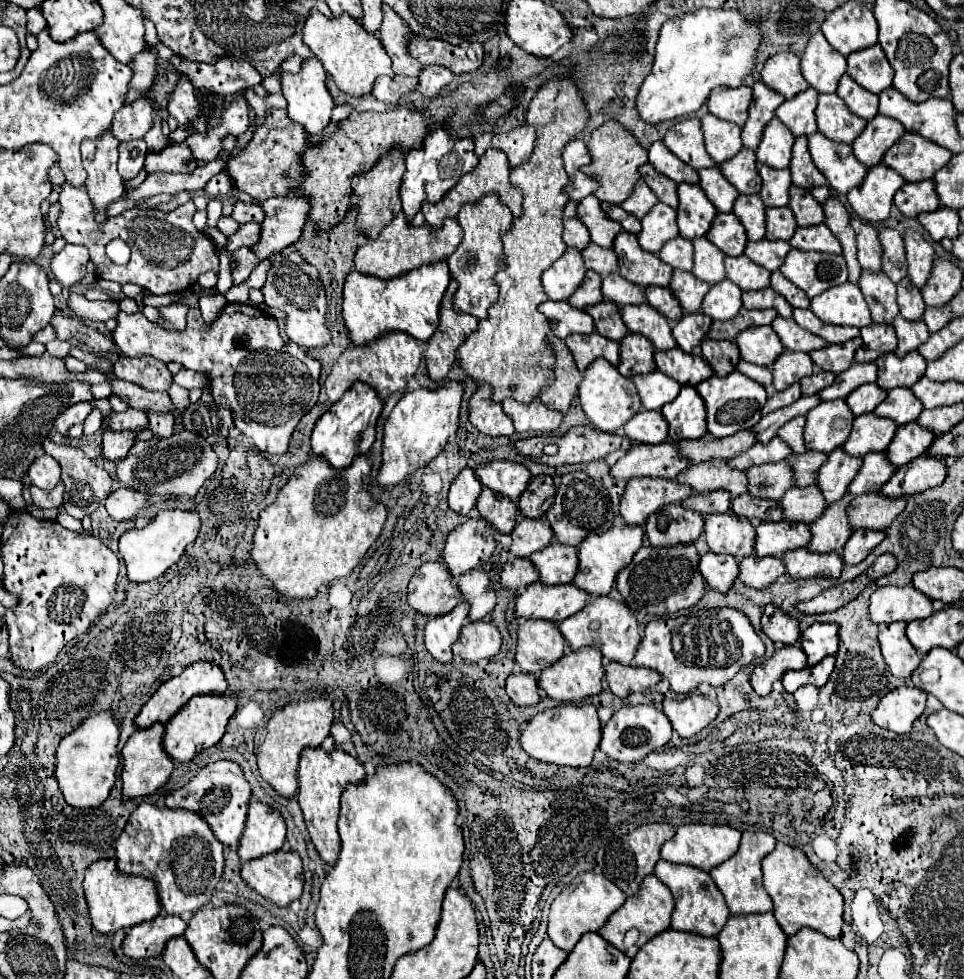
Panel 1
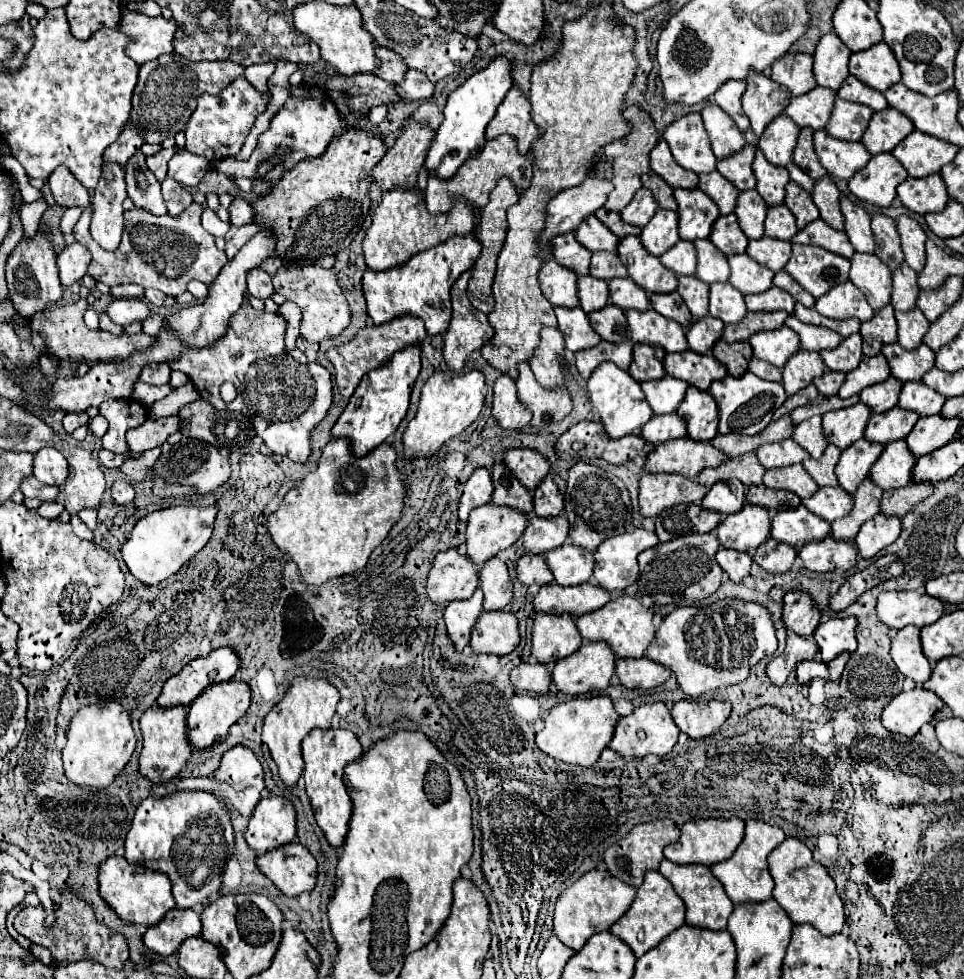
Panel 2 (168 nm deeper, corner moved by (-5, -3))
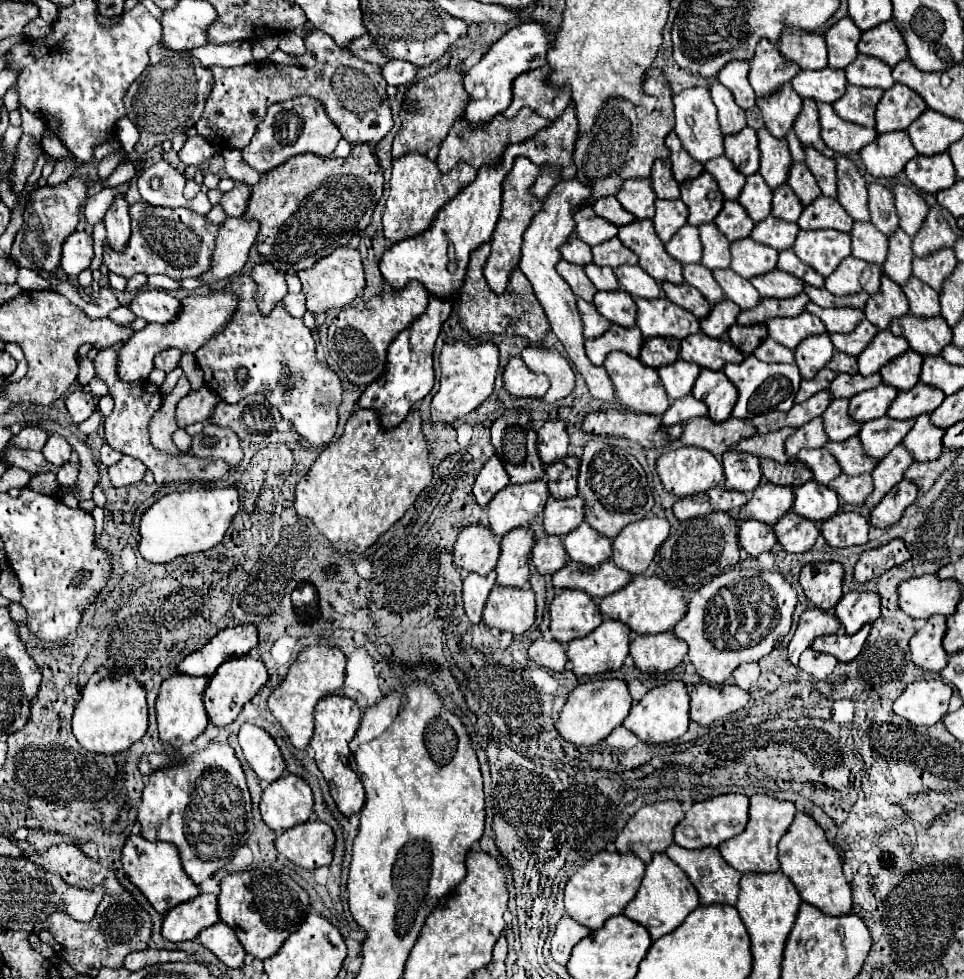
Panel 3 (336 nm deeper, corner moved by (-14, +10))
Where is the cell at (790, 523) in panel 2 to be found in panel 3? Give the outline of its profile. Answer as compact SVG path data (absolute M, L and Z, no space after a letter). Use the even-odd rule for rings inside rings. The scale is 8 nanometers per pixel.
M810 480L794 490L792 512L812 522L824 522L838 512L838 496L830 488Z

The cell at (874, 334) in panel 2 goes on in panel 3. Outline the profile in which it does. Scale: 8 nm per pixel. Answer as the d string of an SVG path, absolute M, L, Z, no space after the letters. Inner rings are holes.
M884 276L880 292L876 296L870 296L864 314L878 330L886 330L894 318L908 314L906 294L894 280Z

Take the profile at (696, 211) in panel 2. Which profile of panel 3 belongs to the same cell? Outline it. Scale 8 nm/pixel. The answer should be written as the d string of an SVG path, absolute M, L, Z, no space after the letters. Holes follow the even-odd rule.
M702 172L698 178L684 180L680 184L680 192L682 192L684 204L690 210L688 224L692 224L692 226L700 226L700 224L712 222L716 218L716 214L722 210L724 196L722 196L716 180L708 172ZM710 192L716 194L714 200L708 198Z

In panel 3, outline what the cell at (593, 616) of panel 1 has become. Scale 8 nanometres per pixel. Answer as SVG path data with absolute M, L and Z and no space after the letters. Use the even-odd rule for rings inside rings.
M644 574L634 576L622 590L604 596L598 602L598 610L602 616L624 622L634 634L660 634L672 630L686 612L686 602L682 600L682 590L670 586L658 576L646 578Z

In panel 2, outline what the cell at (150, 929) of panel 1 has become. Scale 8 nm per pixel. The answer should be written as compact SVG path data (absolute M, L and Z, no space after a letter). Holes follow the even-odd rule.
M173 909L157 925L149 927L143 941L159 955L173 955L189 937L201 935L201 919L193 909Z

